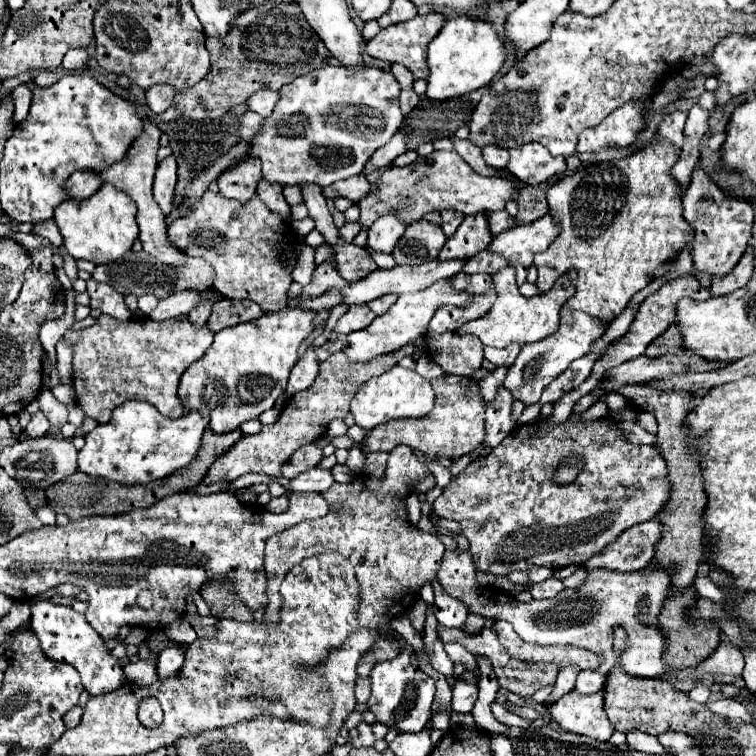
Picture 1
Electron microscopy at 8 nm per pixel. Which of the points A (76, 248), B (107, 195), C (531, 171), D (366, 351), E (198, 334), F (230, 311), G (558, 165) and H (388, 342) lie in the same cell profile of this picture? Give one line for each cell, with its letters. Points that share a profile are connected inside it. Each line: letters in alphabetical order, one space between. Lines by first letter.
A B
C G
D H
E
F

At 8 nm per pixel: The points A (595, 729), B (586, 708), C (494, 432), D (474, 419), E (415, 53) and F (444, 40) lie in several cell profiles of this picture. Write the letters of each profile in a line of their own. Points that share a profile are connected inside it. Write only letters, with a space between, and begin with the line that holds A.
A B
C
D
E
F

